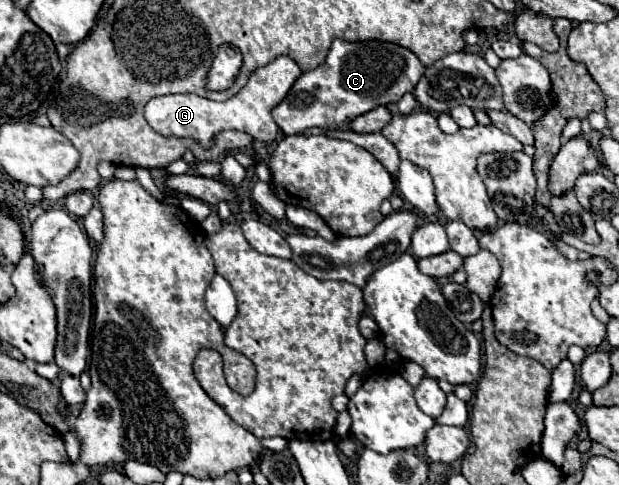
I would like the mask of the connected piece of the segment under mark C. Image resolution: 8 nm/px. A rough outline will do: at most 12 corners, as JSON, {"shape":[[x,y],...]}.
{"shape":[[334,39],[272,117],[284,135],[344,129],[412,93],[400,45]]}

